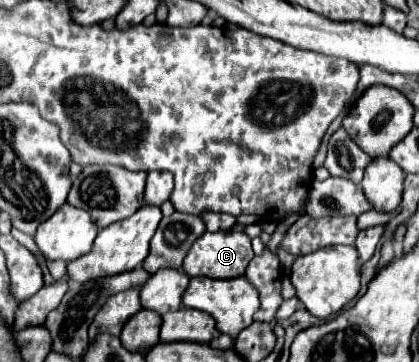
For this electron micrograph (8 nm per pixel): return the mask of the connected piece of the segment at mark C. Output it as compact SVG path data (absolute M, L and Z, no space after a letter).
M205 232L195 244L191 246L189 254L183 260L183 270L193 276L209 276L209 278L237 278L245 274L247 264L253 258L251 240L245 232Z

